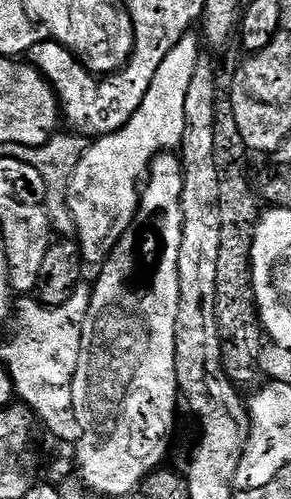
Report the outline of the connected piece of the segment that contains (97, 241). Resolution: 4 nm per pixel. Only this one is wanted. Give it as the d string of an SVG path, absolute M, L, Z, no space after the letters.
M197 36L182 37L180 43L168 51L164 63L160 63L160 71L156 71L156 79L152 79L152 87L148 87L148 95L144 95L144 103L140 103L136 115L132 115L120 131L87 144L75 173L68 177L64 202L78 228L76 240L87 266L100 267L114 254L122 236L131 232L130 224L135 224L140 186L150 172L150 164L159 153L181 146L186 126L184 99L188 96L192 75L196 75L196 63L203 56L204 45Z

